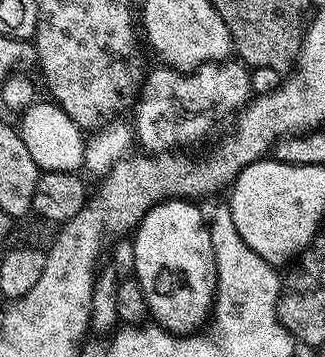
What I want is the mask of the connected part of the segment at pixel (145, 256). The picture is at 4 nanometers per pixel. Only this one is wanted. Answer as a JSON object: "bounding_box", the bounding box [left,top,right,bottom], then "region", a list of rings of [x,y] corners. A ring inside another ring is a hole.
{"bounding_box":[134,200,215,334],"region":[[[165,200],[153,206],[143,215],[138,228],[134,229],[135,275],[141,290],[145,294],[145,302],[150,319],[158,327],[166,328],[172,334],[195,334],[203,323],[208,323],[215,302],[215,255],[211,241],[211,229],[205,219],[205,212],[194,203],[186,200]]]}

